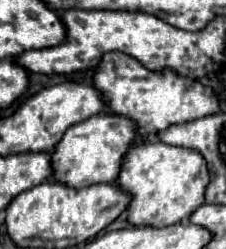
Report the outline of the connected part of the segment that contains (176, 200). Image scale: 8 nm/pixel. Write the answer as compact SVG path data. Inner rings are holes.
M135 139L135 145L123 155L123 165L115 185L123 193L131 193L131 205L127 205L127 221L135 227L169 227L183 223L189 215L205 203L205 187L209 183L207 165L201 153L185 147L165 145L157 139Z

